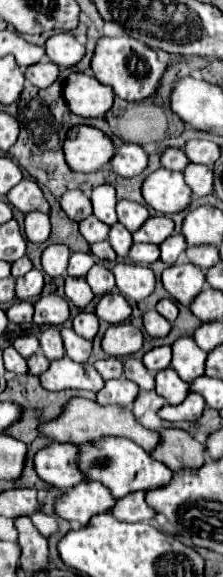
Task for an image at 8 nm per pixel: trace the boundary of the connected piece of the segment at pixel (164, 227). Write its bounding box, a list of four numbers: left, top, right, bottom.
[133,216,173,244]

